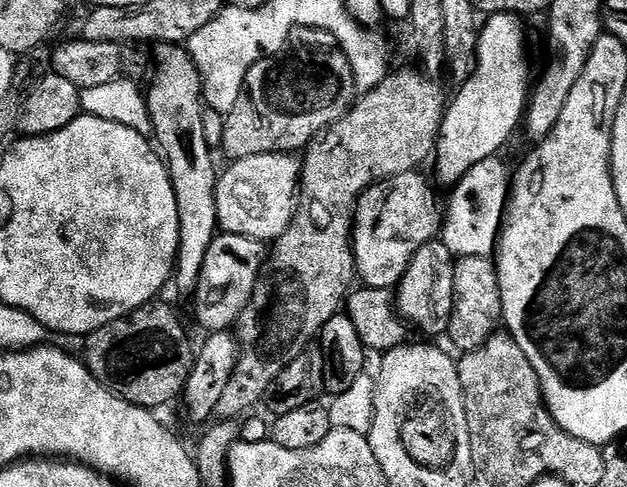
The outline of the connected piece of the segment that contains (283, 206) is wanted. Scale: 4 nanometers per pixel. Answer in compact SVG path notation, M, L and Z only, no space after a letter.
M291 152L254 154L254 158L233 160L227 166L229 168L219 173L216 182L219 231L265 242L286 234L296 213L301 157Z

